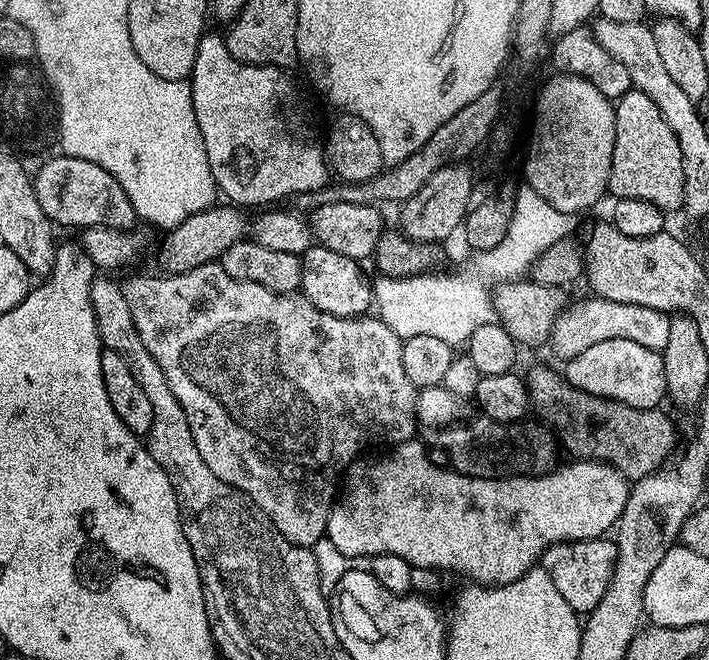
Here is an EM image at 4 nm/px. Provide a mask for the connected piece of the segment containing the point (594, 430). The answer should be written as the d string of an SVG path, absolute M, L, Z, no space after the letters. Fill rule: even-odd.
M552 368L530 369L526 372L526 383L531 407L545 420L541 421L554 433L563 451L565 448L569 452L569 457L599 460L635 482L665 467L664 459L673 455L676 428L659 407L635 408L586 394Z

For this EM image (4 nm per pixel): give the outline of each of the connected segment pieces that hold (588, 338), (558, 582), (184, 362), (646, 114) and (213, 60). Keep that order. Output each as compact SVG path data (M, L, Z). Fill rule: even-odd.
M599 298L573 303L564 309L564 313L554 322L550 341L561 361L567 362L582 354L589 346L598 342L610 342L610 338L626 338L630 342L639 342L641 346L650 346L650 350L660 352L670 338L669 313L650 306L634 306L630 302L610 302Z
M612 538L598 540L567 540L561 544L552 544L545 550L542 566L554 582L554 590L566 598L573 613L587 614L602 602L606 590L612 581L612 572L616 569L616 542Z
M218 262L200 265L185 272L161 275L132 276L128 281L123 281L122 287L126 303L130 306L130 315L134 318L134 326L138 330L138 338L142 338L142 346L150 350L154 362L162 366L162 374L166 374L166 382L170 382L170 390L174 390L174 398L178 398L186 414L186 422L190 422L190 434L194 438L194 446L198 446L198 454L202 454L202 462L210 466L214 478L222 478L222 482L242 490L244 496L250 497L291 544L312 548L319 540L325 539L328 530L328 516L338 496L336 472L343 473L359 457L356 455L371 444L395 446L417 435L418 390L410 382L402 362L404 341L375 315L338 318L334 314L326 314L326 310L318 310L318 306L314 306L314 302L302 294L278 294L254 282L238 282L230 278L230 274L226 274Z
M635 90L628 92L615 101L616 129L614 130L614 158L610 166L610 178L608 179L608 192L616 200L622 198L642 198L646 202L654 202L664 213L672 214L672 211L683 209L684 206L684 171L682 170L682 150L678 150L678 138L674 138L674 130L666 126L666 118L646 98L646 94Z
M209 31L200 40L198 54L194 58L190 83L192 86L192 97L194 98L194 118L198 118L198 130L202 130L202 142L206 146L206 158L210 162L210 170L216 179L217 189L229 196L227 198L233 205L245 206L244 204L264 204L260 206L272 206L275 200L280 200L283 196L289 198L297 197L301 192L318 191L329 183L330 169L326 159L326 152L321 147L322 140L316 137L316 132L312 129L312 124L308 121L308 116L304 113L304 108L300 105L300 88L291 80L289 73L282 68L275 68L269 64L247 64L238 62L234 54L224 44L224 36L221 33Z

